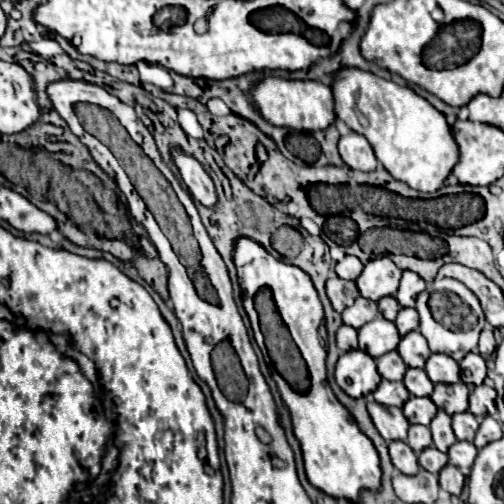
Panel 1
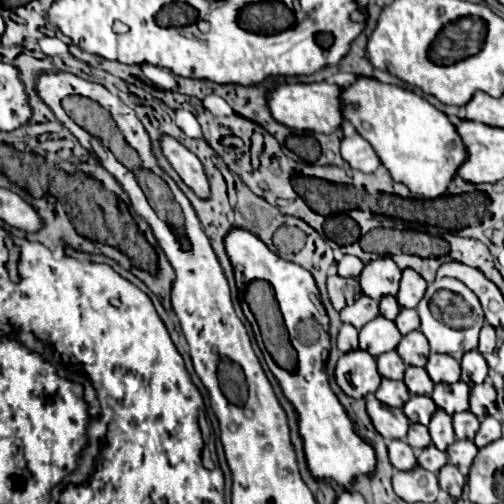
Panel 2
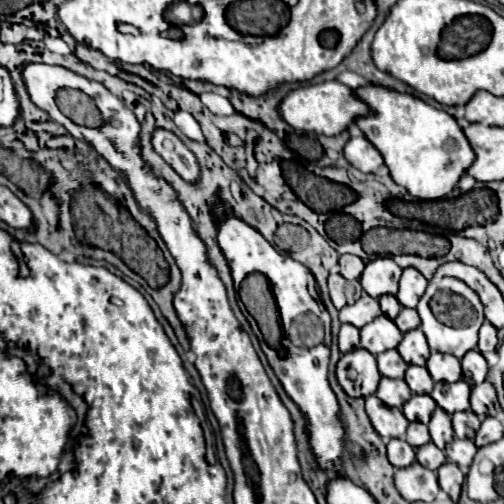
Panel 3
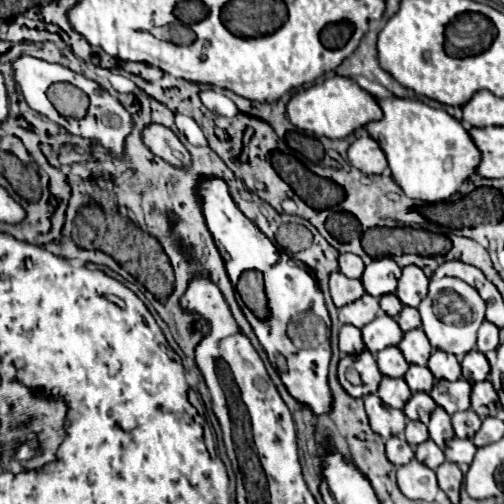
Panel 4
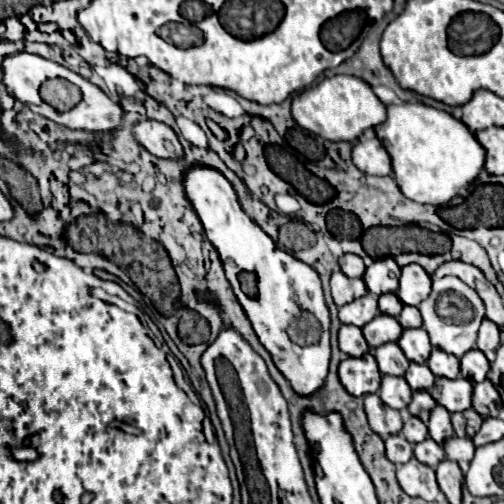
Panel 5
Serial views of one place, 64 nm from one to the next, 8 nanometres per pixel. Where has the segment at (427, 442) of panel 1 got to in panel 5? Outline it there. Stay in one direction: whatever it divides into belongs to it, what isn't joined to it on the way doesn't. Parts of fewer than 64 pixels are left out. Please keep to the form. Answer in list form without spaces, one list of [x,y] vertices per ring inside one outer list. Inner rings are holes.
[[[410,416],[410,418],[406,418],[406,422],[404,422],[402,434],[404,434],[404,438],[406,438],[410,444],[418,444],[418,442],[422,442],[422,440],[428,438],[428,428],[426,428],[426,424],[424,424],[422,420],[416,420],[414,416]]]

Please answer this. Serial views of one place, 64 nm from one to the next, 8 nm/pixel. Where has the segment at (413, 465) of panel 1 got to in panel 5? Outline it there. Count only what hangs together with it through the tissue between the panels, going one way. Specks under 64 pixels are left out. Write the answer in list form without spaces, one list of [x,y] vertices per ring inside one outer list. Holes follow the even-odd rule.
[[[394,434],[386,440],[386,456],[394,464],[404,464],[412,458],[412,444],[406,438]]]

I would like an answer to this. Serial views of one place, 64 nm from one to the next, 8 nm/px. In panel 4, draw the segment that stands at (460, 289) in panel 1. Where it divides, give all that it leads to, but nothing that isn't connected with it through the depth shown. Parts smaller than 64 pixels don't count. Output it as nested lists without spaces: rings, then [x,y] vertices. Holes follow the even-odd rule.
[[[432,276],[428,294],[418,306],[418,312],[422,316],[422,330],[426,332],[432,348],[454,354],[458,360],[462,360],[464,354],[468,354],[470,350],[476,350],[476,332],[484,322],[484,310],[486,304],[472,286],[468,286],[460,278],[448,276],[440,280]]]

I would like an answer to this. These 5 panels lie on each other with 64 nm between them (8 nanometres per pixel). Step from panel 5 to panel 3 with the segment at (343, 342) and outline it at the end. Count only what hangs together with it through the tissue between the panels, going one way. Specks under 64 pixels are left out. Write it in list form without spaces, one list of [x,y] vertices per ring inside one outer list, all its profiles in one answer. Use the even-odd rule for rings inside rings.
[[[342,324],[340,334],[338,334],[338,344],[340,344],[340,352],[350,352],[360,348],[360,336],[358,336],[358,328],[352,328],[352,324]]]

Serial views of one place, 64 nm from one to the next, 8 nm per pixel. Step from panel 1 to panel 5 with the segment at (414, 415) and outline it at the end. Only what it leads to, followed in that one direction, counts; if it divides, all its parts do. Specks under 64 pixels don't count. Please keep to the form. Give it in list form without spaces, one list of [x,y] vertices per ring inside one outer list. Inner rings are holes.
[[[414,392],[412,394],[412,402],[408,406],[408,412],[412,416],[420,418],[422,422],[428,422],[428,416],[430,416],[434,406],[436,406],[436,402],[432,400],[432,396],[428,392]]]

